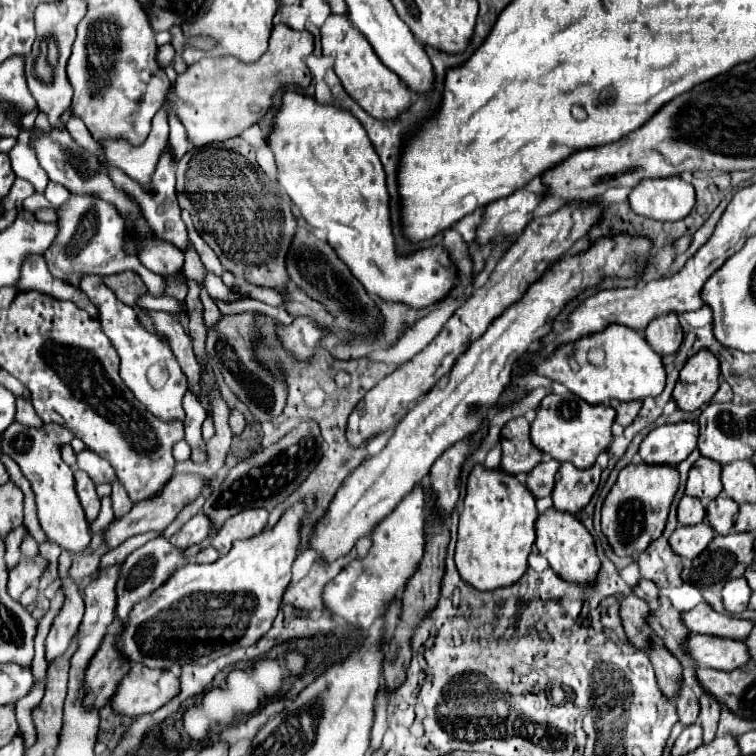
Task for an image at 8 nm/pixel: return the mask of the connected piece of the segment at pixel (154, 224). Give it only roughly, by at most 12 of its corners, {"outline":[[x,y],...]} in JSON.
{"outline":[[171,148],[155,170],[155,194],[111,170],[139,204],[151,230],[185,252],[189,238],[175,196]]}

